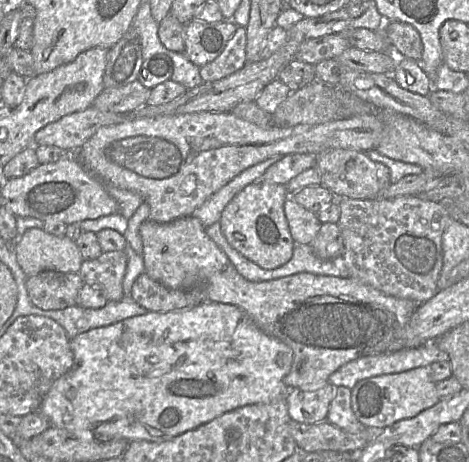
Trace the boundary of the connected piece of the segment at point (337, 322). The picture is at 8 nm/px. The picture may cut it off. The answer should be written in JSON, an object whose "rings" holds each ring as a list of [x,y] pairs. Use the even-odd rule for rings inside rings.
{"rings":[[[194,216],[178,218],[174,221],[167,223],[159,223],[156,221],[146,220],[142,222],[139,226],[139,234],[142,240],[142,257],[144,262],[144,268],[145,272],[150,278],[172,289],[190,289],[195,286],[205,288],[207,302],[220,302],[224,304],[235,305],[236,307],[240,308],[261,331],[263,331],[268,336],[283,342],[292,349],[294,355],[293,364],[290,372],[283,379],[287,389],[298,388],[304,391],[312,391],[319,389],[329,382],[329,377],[333,372],[335,372],[347,362],[365,356],[392,353],[405,348],[404,330],[411,315],[418,307],[418,304],[416,304],[412,300],[396,298],[390,295],[386,295],[351,277],[341,278],[303,272],[263,282],[252,282],[246,280],[237,272],[237,270],[230,262],[228,257],[225,255],[225,253],[222,251],[222,249],[209,237],[206,232],[206,227],[202,224],[202,222]]]}

